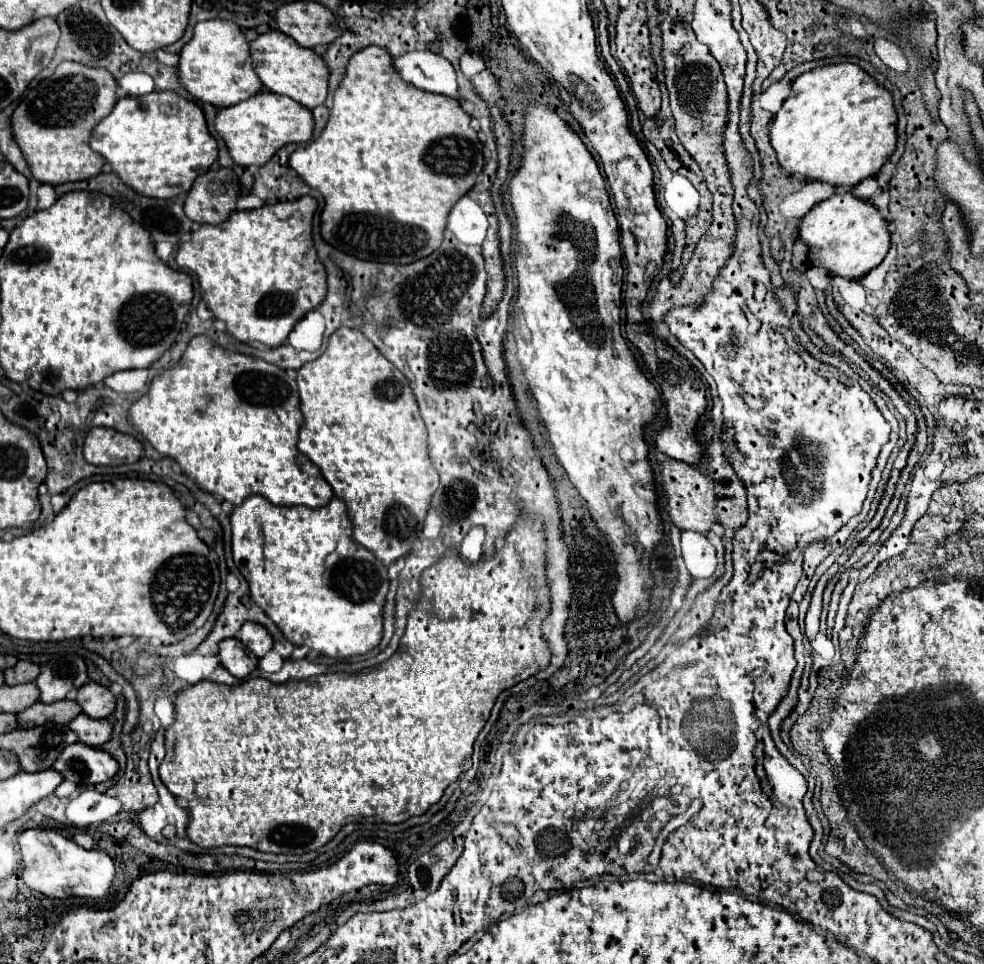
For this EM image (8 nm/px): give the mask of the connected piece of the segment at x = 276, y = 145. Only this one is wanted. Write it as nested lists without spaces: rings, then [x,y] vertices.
[[[262,91],[242,103],[220,109],[216,117],[216,131],[226,141],[226,147],[232,159],[244,167],[262,167],[268,163],[274,153],[288,143],[306,143],[312,139],[314,117],[312,111],[294,103],[286,95],[274,95]]]

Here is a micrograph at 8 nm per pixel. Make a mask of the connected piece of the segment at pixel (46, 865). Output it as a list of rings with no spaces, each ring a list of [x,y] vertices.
[[[26,829],[18,837],[20,853],[22,853],[22,879],[24,883],[46,895],[56,899],[68,899],[68,897],[90,897],[100,899],[108,895],[108,889],[114,879],[114,863],[110,855],[104,851],[88,851],[80,845],[76,845],[72,839],[52,831],[52,829]]]

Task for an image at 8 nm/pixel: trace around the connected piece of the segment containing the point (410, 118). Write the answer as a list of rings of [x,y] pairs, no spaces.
[[[366,47],[362,51],[358,51],[350,63],[348,63],[348,71],[344,81],[340,83],[336,95],[334,95],[334,107],[328,119],[328,125],[324,129],[324,133],[320,135],[320,139],[308,143],[306,147],[298,147],[292,155],[290,155],[290,167],[302,177],[302,181],[314,189],[318,189],[324,199],[324,211],[322,211],[322,237],[324,241],[328,241],[332,247],[354,255],[358,259],[366,259],[366,261],[382,261],[382,263],[402,263],[408,265],[412,261],[424,259],[430,253],[434,253],[438,249],[438,245],[444,239],[444,229],[446,229],[446,221],[448,221],[448,213],[454,207],[454,203],[464,197],[476,183],[478,175],[484,169],[484,155],[480,149],[480,139],[478,139],[478,131],[474,131],[470,127],[470,115],[460,107],[460,101],[454,97],[446,97],[446,95],[436,95],[436,93],[426,93],[422,89],[416,89],[414,85],[406,83],[398,71],[394,69],[392,63],[392,55],[382,49],[382,47]]]

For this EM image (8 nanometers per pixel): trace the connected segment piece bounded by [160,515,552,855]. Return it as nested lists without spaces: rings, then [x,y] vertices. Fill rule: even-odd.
[[[518,517],[516,525],[508,531],[506,543],[492,557],[478,559],[476,563],[466,563],[462,557],[450,549],[444,553],[434,569],[422,575],[422,599],[408,613],[408,629],[400,639],[398,651],[386,659],[382,665],[368,673],[356,675],[318,675],[304,681],[270,683],[268,679],[254,677],[238,685],[220,685],[214,681],[200,681],[196,685],[180,691],[176,699],[176,721],[166,729],[166,757],[160,765],[160,779],[168,791],[176,797],[188,801],[190,823],[188,837],[200,847],[220,847],[220,845],[248,845],[266,853],[294,853],[302,855],[306,851],[316,851],[348,823],[402,823],[410,817],[424,815],[434,803],[440,801],[446,787],[458,779],[460,773],[468,771],[472,765],[472,745],[486,725],[490,711],[504,689],[526,681],[538,671],[550,665],[550,647],[542,633],[542,623],[550,613],[550,585],[546,579],[546,533],[544,521]]]

